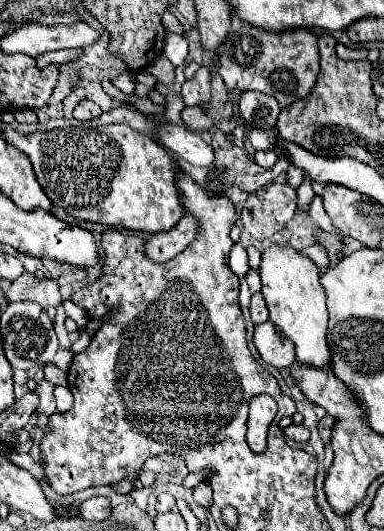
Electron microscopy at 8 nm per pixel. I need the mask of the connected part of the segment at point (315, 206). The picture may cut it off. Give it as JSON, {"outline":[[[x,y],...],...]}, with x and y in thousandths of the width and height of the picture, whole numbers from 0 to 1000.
{"outline":[[[820,367],[815,371],[815,379],[810,379],[810,390],[805,390],[805,409],[841,431],[841,435],[857,435],[857,439],[878,439],[878,431],[867,427],[867,420],[862,420],[862,412],[857,412],[857,405],[846,401],[846,394],[841,394],[841,379],[836,379],[836,371],[831,367]]]}

